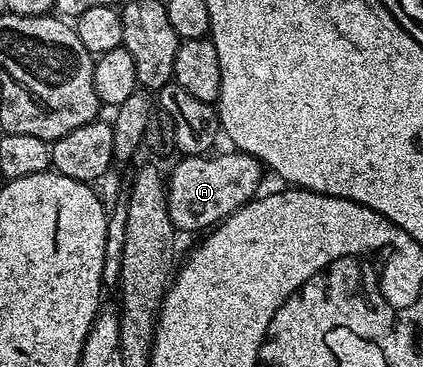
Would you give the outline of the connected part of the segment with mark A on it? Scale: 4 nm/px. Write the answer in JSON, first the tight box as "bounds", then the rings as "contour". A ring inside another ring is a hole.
{"bounds":[166,153,263,231],"contour":[[[229,153],[183,157],[183,162],[176,163],[174,171],[168,174],[166,201],[169,204],[170,219],[177,231],[207,231],[245,206],[263,189],[262,163],[250,154]]]}

